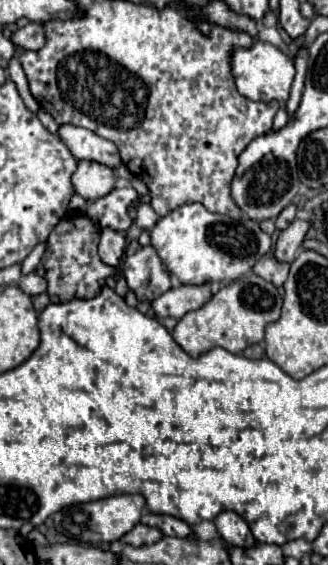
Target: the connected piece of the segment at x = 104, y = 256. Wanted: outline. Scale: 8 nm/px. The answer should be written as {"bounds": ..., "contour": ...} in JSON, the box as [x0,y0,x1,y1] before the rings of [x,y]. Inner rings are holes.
{"bounds":[101,230,125,266],"contour":[[[101,230],[101,260],[111,266],[119,266],[123,254],[125,254],[125,236],[121,236],[117,230]]]}

